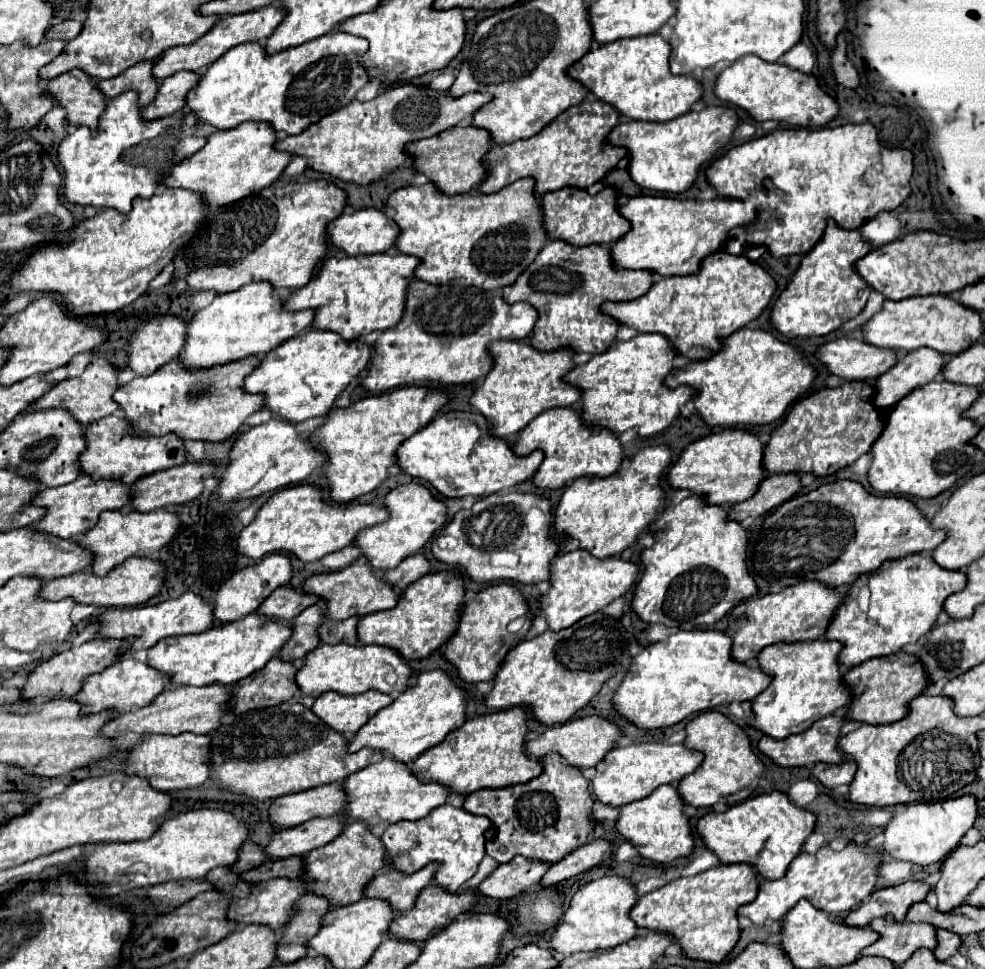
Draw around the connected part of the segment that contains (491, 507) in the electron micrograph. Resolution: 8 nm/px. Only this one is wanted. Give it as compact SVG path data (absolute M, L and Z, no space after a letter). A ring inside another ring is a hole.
M492 494L488 498L478 500L468 510L458 510L454 518L436 534L432 540L432 556L438 562L460 566L462 572L474 580L474 582L520 582L520 584L536 584L542 580L548 580L550 576L550 560L556 558L560 544L558 538L552 532L552 512L550 502L536 494ZM530 508L540 508L544 516L548 518L548 526L536 534L530 534L524 526L524 514ZM450 536L456 540L456 546L452 548L440 548L438 538ZM496 550L508 550L520 556L520 562L516 568L494 568L490 564L490 554Z

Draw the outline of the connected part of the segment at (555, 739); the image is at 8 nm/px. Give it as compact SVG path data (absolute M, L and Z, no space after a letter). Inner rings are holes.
M586 716L586 718L578 718L578 720L570 720L566 724L558 724L548 728L544 734L540 734L536 740L528 740L524 746L524 752L528 758L542 758L548 752L556 752L564 758L564 762L568 766L574 768L590 768L596 766L608 750L614 748L614 740L620 738L620 730L616 724L608 722L606 718L600 716Z

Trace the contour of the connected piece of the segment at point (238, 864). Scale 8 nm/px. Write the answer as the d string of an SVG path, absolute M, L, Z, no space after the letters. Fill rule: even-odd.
M244 842L238 850L238 860L230 866L232 872L242 874L246 870L252 870L254 866L260 866L262 862L266 862L266 854L262 854L262 846L256 846L252 842Z

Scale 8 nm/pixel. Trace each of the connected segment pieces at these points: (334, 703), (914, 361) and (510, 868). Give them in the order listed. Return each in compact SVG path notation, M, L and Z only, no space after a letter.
M368 690L358 696L340 696L330 692L314 702L312 712L332 730L350 736L388 704L392 704L392 698L378 690Z
M912 350L910 354L902 354L886 374L876 378L872 404L880 410L898 404L914 388L934 380L944 360L946 358L934 354L934 350Z
M514 858L508 864L500 864L486 880L482 880L478 894L496 900L512 898L528 888L538 886L546 870L546 862L526 862L524 858Z

